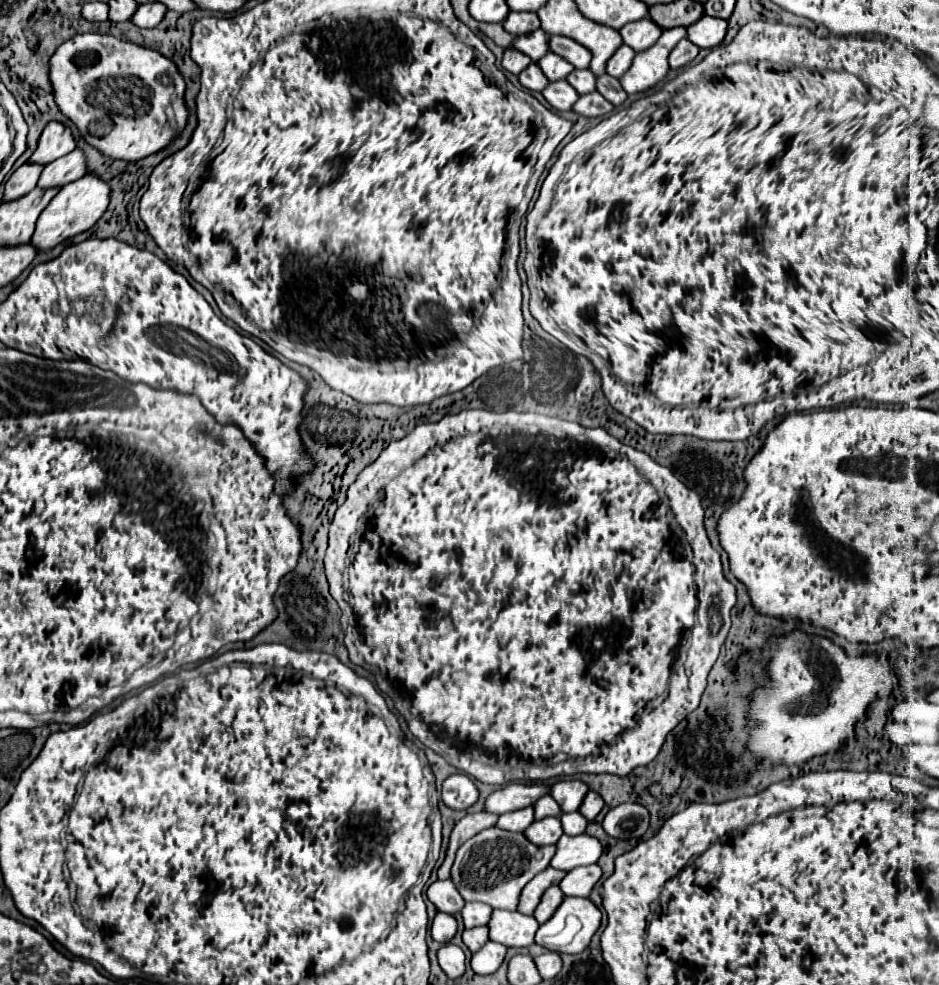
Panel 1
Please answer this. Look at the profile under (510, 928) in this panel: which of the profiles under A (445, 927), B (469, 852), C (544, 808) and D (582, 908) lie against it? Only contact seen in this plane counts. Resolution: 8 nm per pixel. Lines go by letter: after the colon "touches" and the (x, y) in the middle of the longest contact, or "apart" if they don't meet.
A: apart
B: touches (505, 909)
C: apart
D: touches (535, 932)

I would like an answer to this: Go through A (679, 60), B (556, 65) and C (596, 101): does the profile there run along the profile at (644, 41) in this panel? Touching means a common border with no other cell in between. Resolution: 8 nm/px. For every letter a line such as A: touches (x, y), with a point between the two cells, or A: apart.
A: apart
B: apart
C: apart

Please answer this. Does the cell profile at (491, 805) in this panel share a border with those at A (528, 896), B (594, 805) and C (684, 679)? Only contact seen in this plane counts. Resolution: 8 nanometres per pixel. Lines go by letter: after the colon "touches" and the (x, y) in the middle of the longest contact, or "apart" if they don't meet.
A: apart
B: apart
C: touches (536, 781)

